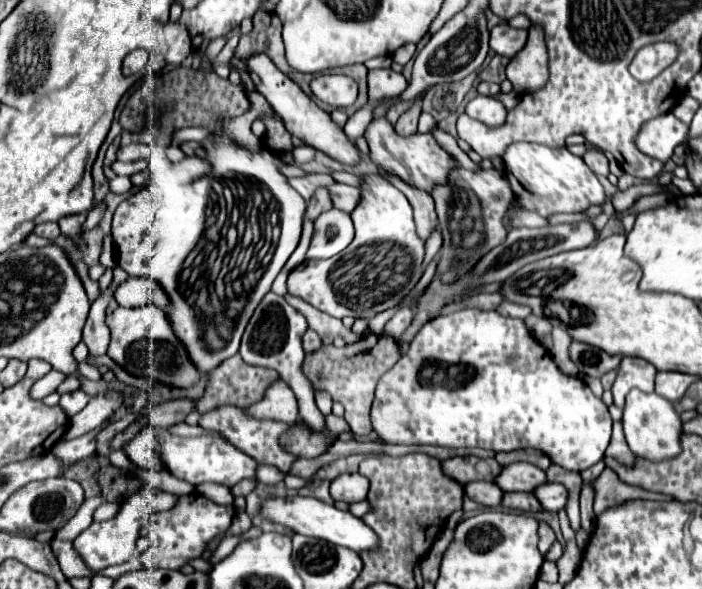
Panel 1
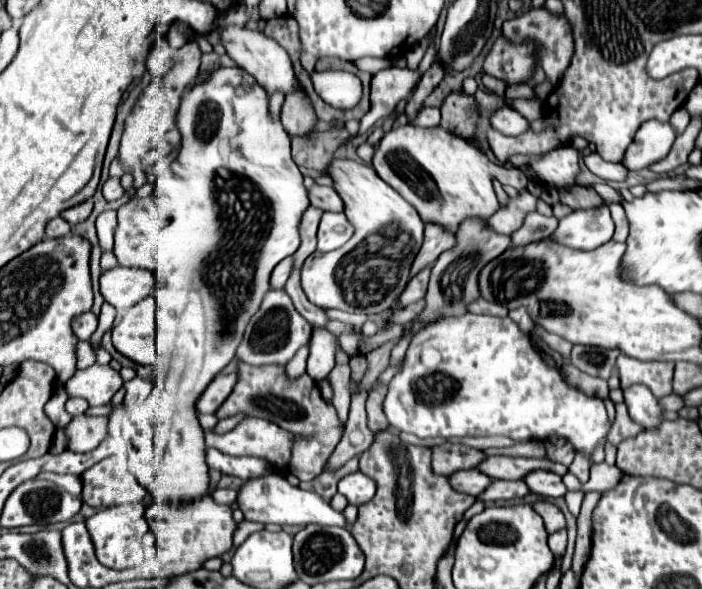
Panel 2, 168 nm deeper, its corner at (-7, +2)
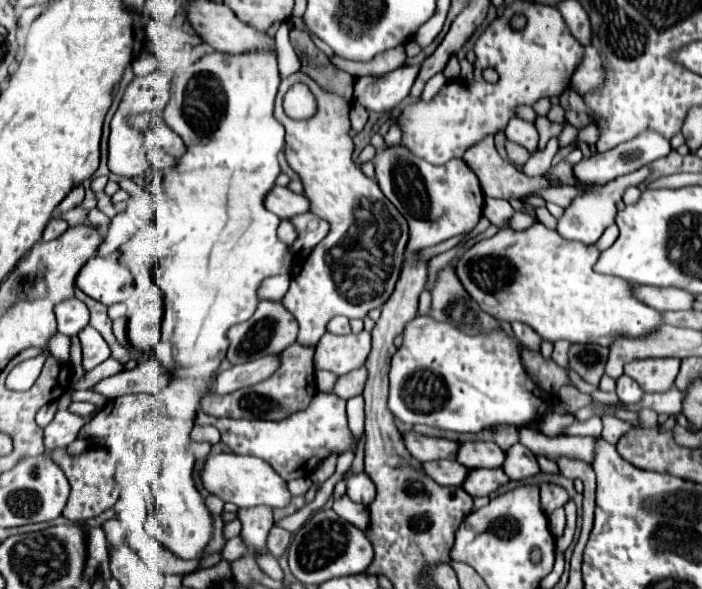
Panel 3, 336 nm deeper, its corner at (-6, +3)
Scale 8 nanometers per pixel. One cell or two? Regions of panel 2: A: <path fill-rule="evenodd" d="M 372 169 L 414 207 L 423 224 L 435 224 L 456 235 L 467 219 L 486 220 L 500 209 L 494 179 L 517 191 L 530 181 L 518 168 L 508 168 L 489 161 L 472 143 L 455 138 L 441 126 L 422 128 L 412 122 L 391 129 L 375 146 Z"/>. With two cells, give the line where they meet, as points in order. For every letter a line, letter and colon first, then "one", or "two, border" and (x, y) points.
A: one

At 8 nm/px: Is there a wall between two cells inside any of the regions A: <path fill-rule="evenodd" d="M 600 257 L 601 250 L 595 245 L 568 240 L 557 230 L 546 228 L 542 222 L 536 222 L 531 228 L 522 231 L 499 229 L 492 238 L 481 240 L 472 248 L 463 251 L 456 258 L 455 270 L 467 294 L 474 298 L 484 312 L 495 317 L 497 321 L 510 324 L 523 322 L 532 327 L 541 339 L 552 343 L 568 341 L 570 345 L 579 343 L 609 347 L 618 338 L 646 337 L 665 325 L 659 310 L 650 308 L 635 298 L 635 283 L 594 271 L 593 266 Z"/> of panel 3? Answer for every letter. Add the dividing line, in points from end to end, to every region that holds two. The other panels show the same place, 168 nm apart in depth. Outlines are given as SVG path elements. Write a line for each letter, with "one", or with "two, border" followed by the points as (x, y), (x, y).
A: one

